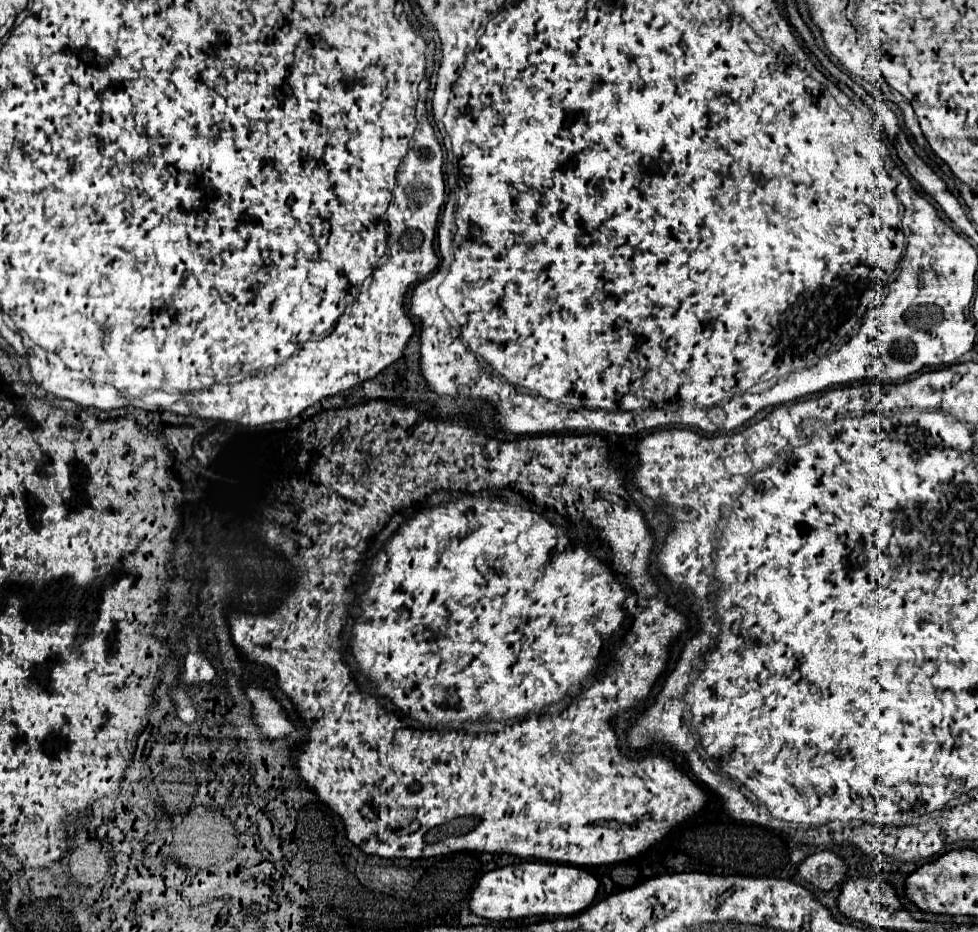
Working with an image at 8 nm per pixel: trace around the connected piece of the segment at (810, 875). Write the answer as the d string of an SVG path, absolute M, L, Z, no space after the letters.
M831 850L817 852L799 866L799 874L803 876L803 880L819 890L831 890L837 882L841 882L845 872L847 864Z

